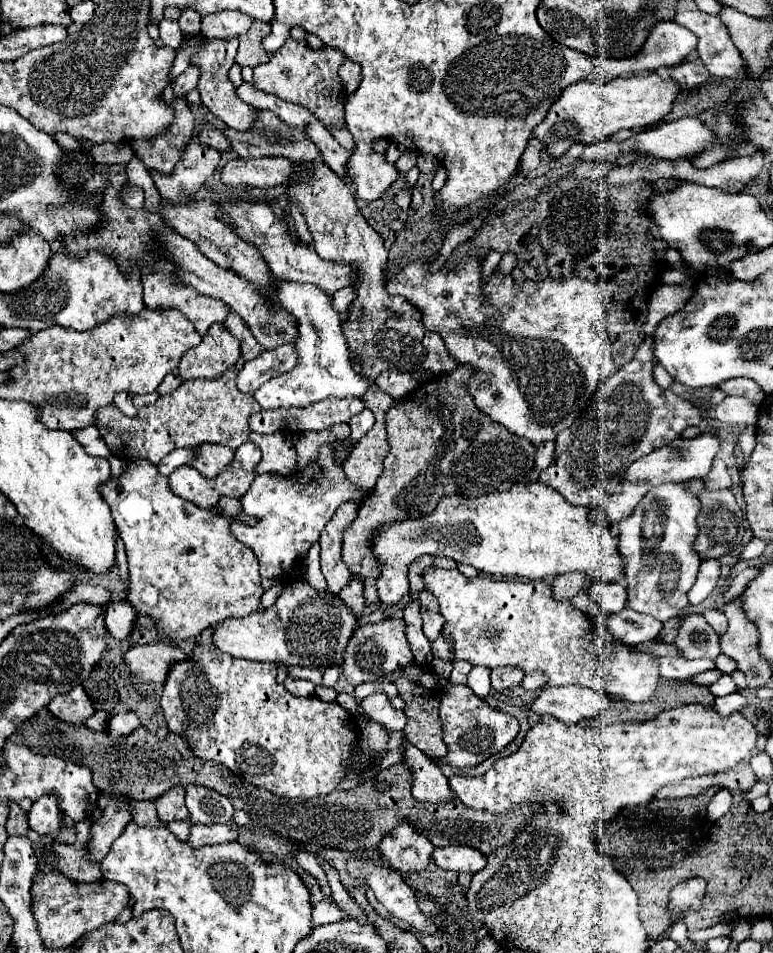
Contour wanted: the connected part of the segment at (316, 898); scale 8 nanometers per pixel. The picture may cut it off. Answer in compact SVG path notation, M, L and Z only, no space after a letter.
M305 879L305 887L311 893L311 905L313 905L313 913L311 913L311 921L313 927L325 925L325 923L335 923L341 921L345 917L345 913L331 901L323 901L323 893L319 889L319 885L313 885L313 881Z

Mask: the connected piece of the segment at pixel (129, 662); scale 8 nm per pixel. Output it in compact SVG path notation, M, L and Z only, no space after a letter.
M149 643L135 645L125 653L125 665L133 677L143 683L163 683L169 671L169 665L175 661L187 659L187 655L175 647L165 643Z

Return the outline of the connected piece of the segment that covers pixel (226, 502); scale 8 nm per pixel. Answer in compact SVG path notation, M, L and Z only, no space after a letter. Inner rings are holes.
M221 497L219 507L221 507L221 511L223 511L223 515L225 515L225 517L241 519L241 521L245 521L247 525L255 525L255 523L257 523L257 521L255 521L255 517L249 517L249 515L243 511L241 501L237 501L237 499L233 499L233 497Z

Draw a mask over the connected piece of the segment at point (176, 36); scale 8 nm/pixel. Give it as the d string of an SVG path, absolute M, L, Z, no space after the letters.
M167 19L159 21L159 31L161 31L161 41L163 41L167 47L177 49L177 47L181 45L183 35L181 35L181 31L179 31L177 21L167 21Z

